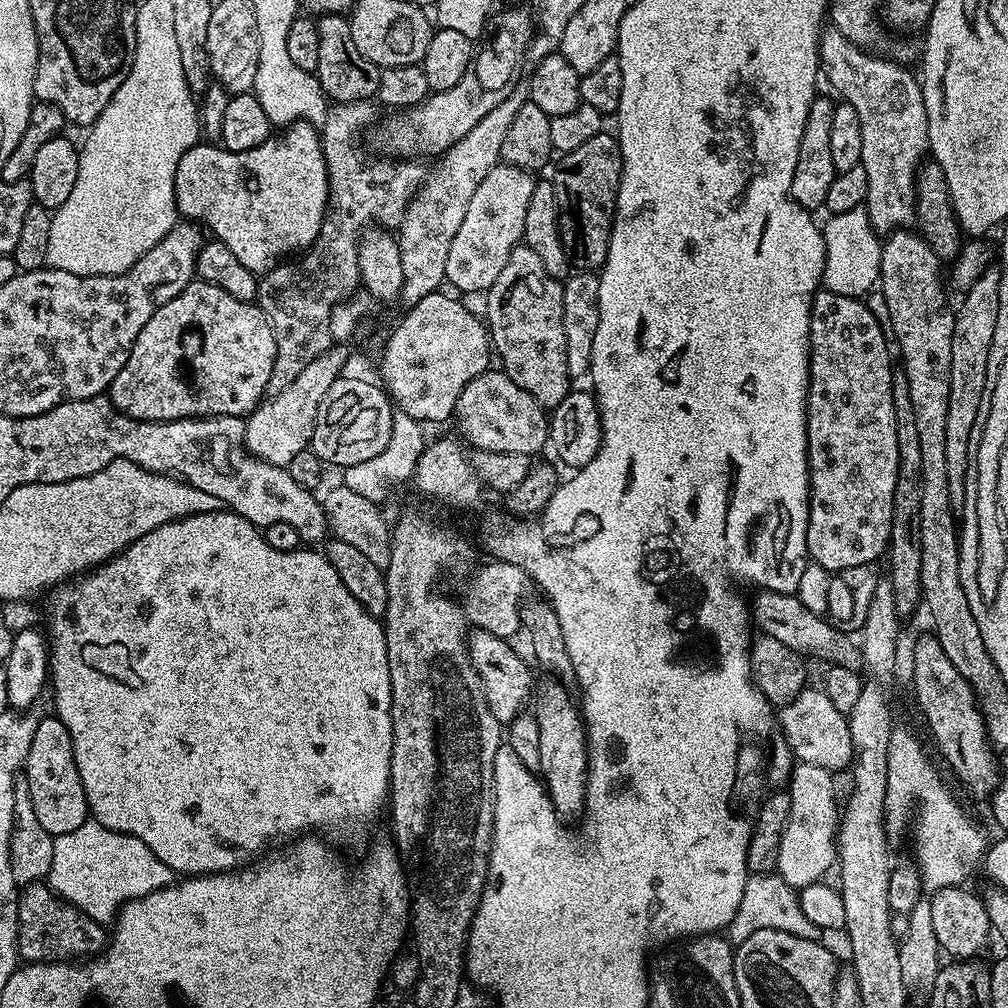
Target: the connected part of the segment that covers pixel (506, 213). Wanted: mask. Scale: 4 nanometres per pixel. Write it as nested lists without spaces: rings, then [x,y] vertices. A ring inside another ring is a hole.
[[[503,162],[482,178],[482,186],[474,190],[474,198],[470,198],[470,206],[466,206],[466,218],[462,218],[462,226],[458,226],[454,242],[450,242],[450,254],[446,254],[444,278],[457,288],[457,293],[487,293],[494,278],[502,274],[502,266],[506,266],[510,254],[524,239],[526,210],[530,207],[530,194],[534,194],[536,183],[533,173]]]

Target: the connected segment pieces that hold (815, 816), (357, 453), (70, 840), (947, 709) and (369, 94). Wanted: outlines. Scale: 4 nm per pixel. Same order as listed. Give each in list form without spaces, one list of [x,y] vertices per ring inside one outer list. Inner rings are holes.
[[[797,763],[791,769],[792,781],[786,785],[790,798],[790,818],[782,834],[776,872],[789,887],[801,890],[825,879],[838,860],[838,806],[833,773],[822,766]]]
[[[350,388],[328,389],[319,403],[318,418],[309,447],[322,463],[340,465],[345,469],[370,461],[389,445],[393,432],[378,432],[378,424],[374,424],[378,422],[378,408],[364,412],[366,408],[356,404],[356,398],[356,394],[350,394]]]
[[[88,819],[78,830],[54,839],[54,862],[46,883],[66,904],[72,904],[89,918],[105,926],[115,921],[116,913],[132,900],[142,898],[173,883],[174,873],[138,838],[102,826]]]
[[[927,634],[912,652],[912,688],[916,691],[916,704],[936,739],[936,748],[944,755],[957,778],[977,796],[987,801],[1000,786],[1002,769],[996,765],[997,753],[988,742],[984,715],[976,703],[972,687],[954,670],[954,662],[946,658],[935,635]]]
[[[344,14],[322,16],[316,20],[318,30],[318,66],[315,77],[324,95],[332,104],[371,101],[378,90],[382,71],[374,62],[362,58],[362,53],[354,47],[354,38],[350,34],[349,17]]]

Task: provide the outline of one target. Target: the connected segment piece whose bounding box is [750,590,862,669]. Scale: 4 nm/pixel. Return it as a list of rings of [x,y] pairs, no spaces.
[[[760,590],[755,593],[756,601],[751,601],[750,616],[760,627],[759,631],[770,638],[778,638],[782,646],[790,646],[796,652],[821,656],[824,660],[832,660],[833,665],[842,668],[853,668],[861,663],[862,653],[855,643],[852,644],[847,635],[839,627],[833,626],[823,615],[808,610],[796,594],[787,591],[769,592]]]

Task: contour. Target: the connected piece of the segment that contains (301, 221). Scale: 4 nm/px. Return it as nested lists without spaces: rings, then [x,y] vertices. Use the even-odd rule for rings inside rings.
[[[307,122],[289,124],[284,132],[268,137],[262,146],[245,152],[227,152],[212,142],[200,142],[178,162],[174,178],[176,211],[185,221],[203,226],[220,240],[246,266],[246,270],[263,274],[276,267],[291,252],[303,253],[320,236],[324,214],[328,211],[328,178],[320,145],[321,133]]]

